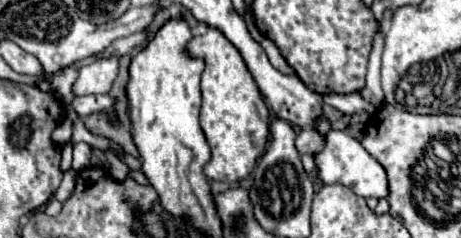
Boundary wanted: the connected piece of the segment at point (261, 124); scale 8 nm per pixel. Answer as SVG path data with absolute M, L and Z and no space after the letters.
M210 27L204 35L194 37L188 43L186 51L188 55L204 61L206 65L200 81L202 93L200 127L206 135L212 157L202 167L202 171L212 181L238 183L252 173L258 157L264 153L270 135L268 109L238 49L220 31Z

